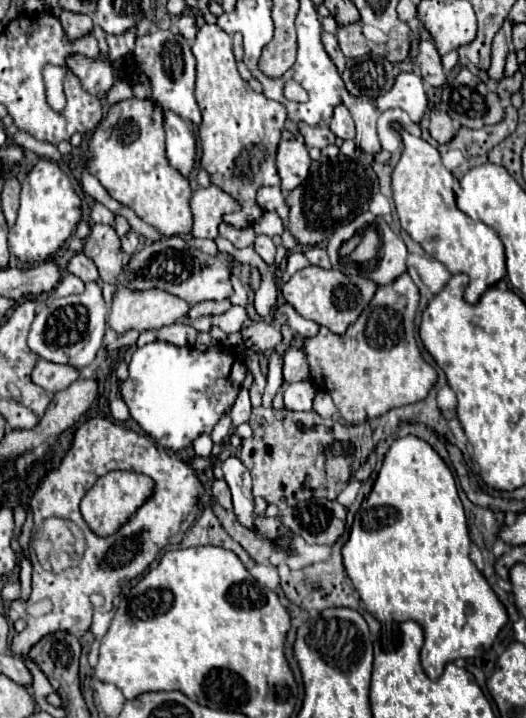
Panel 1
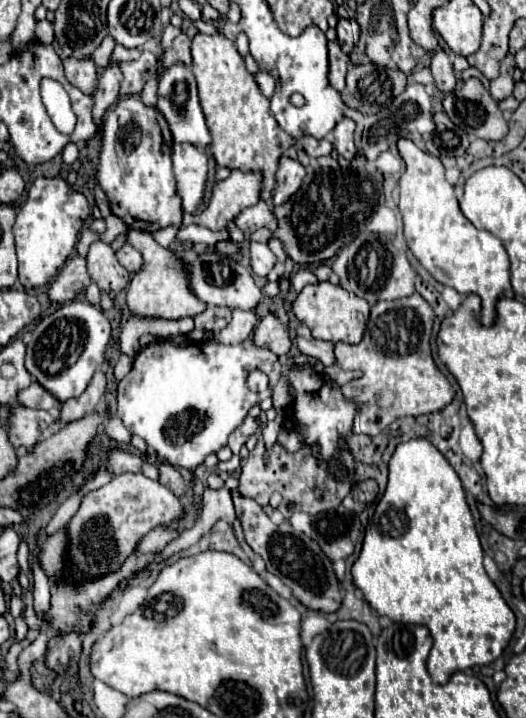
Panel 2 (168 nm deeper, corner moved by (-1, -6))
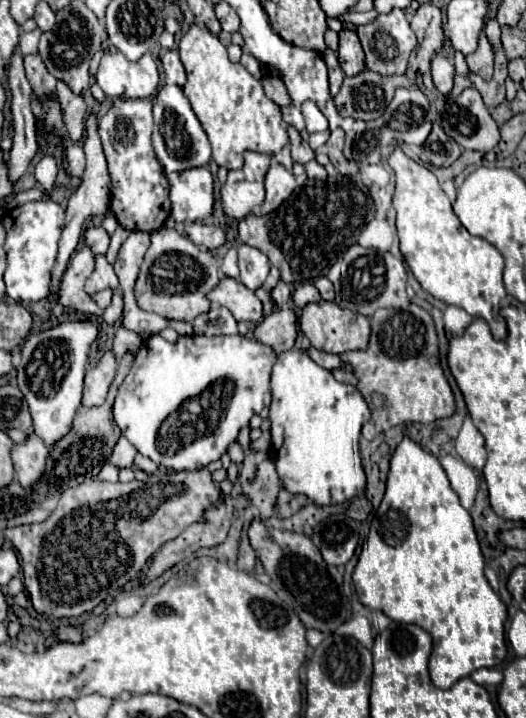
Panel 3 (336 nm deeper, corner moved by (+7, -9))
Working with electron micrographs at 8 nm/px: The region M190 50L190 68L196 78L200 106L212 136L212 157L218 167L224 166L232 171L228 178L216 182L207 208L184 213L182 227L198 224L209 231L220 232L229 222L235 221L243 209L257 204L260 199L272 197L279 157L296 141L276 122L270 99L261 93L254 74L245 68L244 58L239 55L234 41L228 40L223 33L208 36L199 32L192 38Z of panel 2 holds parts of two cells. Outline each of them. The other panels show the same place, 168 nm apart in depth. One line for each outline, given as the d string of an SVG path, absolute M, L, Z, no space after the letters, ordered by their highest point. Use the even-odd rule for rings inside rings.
M199 32L192 38L190 50L192 54L190 68L196 78L200 106L206 126L212 136L210 145L212 157L215 158L218 167L224 166L232 171L256 172L262 176L260 199L271 198L276 187L275 178L279 157L282 157L292 145L296 144L295 139L276 122L270 108L270 99L261 93L259 85L255 83L254 74L245 68L244 58L239 55L234 41L228 40L223 33L208 36L208 34Z
M231 171L228 178L216 182L207 208L184 213L182 227L198 224L212 232L226 229L227 224L235 221L243 209L259 202L261 181L262 176L256 172Z

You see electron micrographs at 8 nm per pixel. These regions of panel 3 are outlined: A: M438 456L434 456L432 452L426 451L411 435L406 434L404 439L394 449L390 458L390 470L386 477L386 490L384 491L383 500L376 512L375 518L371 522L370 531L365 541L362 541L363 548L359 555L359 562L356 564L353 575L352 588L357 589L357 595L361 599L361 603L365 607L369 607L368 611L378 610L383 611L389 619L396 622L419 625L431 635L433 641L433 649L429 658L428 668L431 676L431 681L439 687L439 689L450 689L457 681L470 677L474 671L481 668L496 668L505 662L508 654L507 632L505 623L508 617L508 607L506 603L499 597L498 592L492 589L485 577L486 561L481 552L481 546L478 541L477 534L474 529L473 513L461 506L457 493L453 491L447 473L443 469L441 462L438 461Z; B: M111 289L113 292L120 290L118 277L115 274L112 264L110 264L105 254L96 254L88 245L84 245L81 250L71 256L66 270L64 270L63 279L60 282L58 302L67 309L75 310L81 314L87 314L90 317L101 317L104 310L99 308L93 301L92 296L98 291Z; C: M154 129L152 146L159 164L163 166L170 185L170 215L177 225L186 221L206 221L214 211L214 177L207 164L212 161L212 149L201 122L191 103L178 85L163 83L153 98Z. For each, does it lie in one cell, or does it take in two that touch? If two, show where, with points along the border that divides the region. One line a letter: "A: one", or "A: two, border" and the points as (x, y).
A: one
B: two, border (97, 255), (94, 258), (94, 268), (86, 278), (83, 286), (84, 290), (91, 296)
C: two, border (206, 166), (186, 168), (178, 172), (173, 171), (166, 174)

